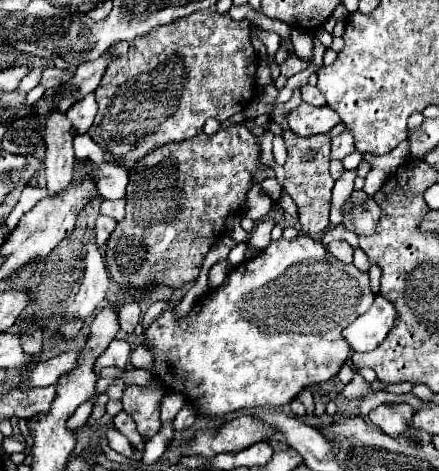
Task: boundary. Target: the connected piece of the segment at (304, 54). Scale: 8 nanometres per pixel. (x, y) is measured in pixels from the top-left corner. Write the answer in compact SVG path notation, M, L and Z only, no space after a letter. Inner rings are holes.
M294 27L291 31L291 41L294 46L295 54L303 60L312 60L313 43L311 35L301 29Z

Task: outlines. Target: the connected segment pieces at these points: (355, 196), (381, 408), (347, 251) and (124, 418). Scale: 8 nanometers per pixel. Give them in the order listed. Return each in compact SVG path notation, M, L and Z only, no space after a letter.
M364 191L352 193L352 197L348 199L344 207L344 213L346 215L344 215L342 225L346 225L356 235L372 235L380 219L380 207Z
M390 403L390 405L378 405L376 409L370 411L370 421L378 425L384 433L392 437L400 437L410 429L408 421L414 417L416 409L412 409L406 403Z
M332 241L332 243L328 245L328 251L330 251L334 257L338 257L340 261L344 261L344 263L352 263L352 253L354 253L354 249L352 249L346 241Z
M120 411L120 413L114 417L114 427L116 427L122 435L128 435L130 443L136 445L138 451L144 451L144 439L142 439L142 435L138 433L136 423L134 423L134 419L132 419L130 415L126 415L124 411Z

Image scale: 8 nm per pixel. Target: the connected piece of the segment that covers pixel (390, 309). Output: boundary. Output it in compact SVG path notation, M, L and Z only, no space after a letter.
M376 295L372 307L354 323L350 323L344 329L342 337L350 343L354 351L372 351L384 341L386 333L394 327L394 321L396 307L382 295Z

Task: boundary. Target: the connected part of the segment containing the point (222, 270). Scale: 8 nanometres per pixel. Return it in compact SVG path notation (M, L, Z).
M224 259L216 263L209 272L209 287L210 288L217 288L224 282L226 276L227 276L227 264L228 260Z

